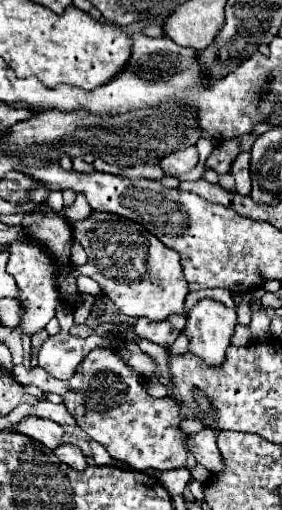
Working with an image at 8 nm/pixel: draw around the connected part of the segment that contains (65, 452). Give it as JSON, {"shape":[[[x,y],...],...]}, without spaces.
{"shape":[[[62,444],[54,450],[54,454],[68,466],[76,468],[76,470],[84,470],[88,464],[86,464],[86,456],[82,454],[82,450],[78,446],[72,446],[72,444]]]}

